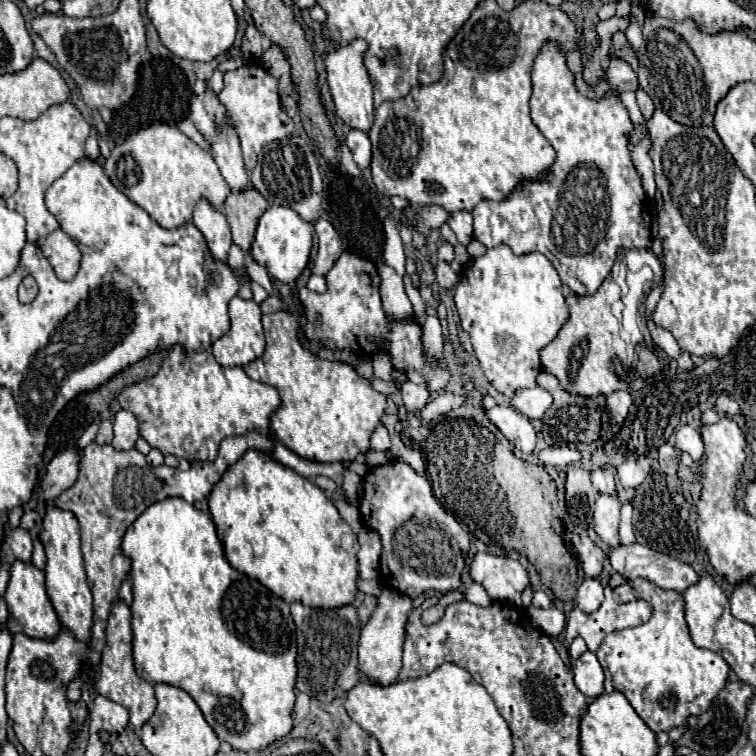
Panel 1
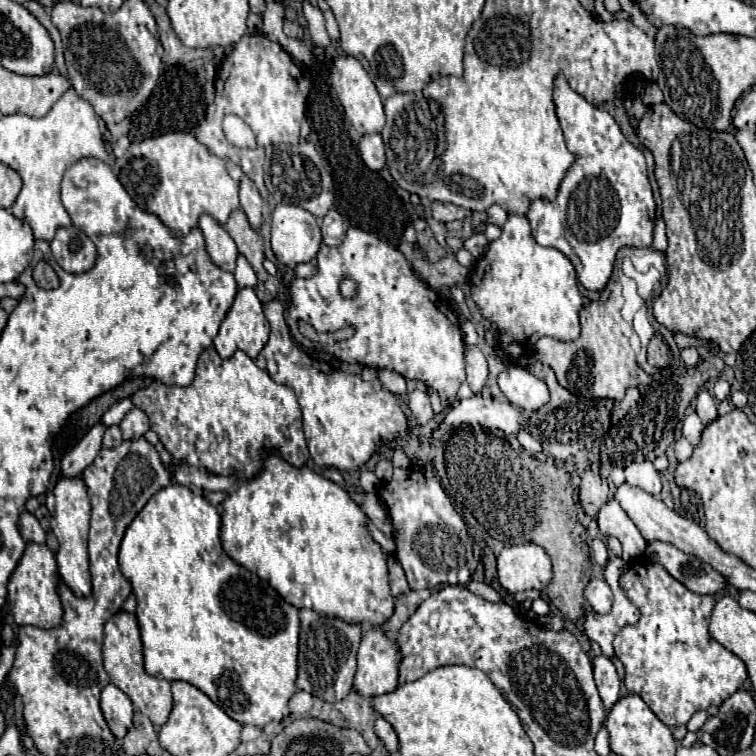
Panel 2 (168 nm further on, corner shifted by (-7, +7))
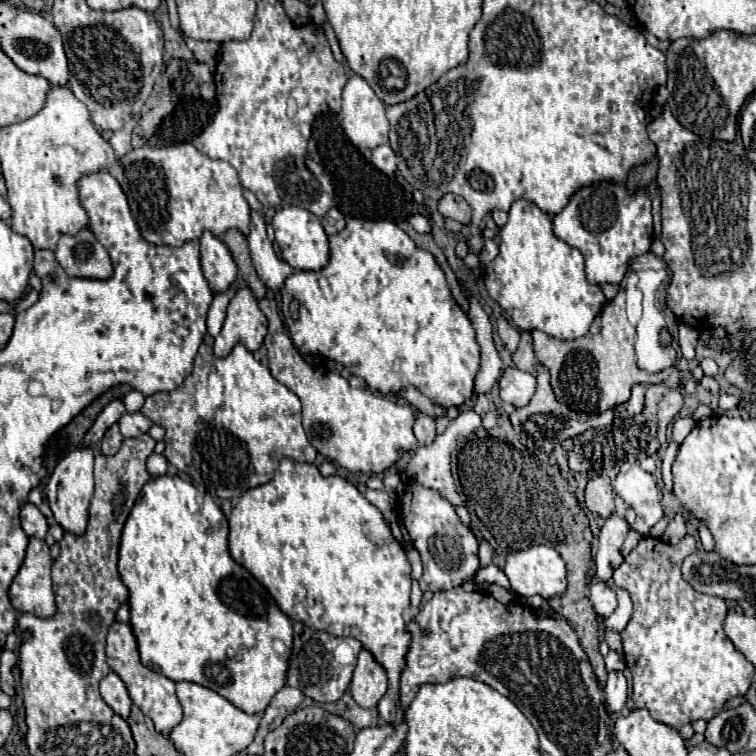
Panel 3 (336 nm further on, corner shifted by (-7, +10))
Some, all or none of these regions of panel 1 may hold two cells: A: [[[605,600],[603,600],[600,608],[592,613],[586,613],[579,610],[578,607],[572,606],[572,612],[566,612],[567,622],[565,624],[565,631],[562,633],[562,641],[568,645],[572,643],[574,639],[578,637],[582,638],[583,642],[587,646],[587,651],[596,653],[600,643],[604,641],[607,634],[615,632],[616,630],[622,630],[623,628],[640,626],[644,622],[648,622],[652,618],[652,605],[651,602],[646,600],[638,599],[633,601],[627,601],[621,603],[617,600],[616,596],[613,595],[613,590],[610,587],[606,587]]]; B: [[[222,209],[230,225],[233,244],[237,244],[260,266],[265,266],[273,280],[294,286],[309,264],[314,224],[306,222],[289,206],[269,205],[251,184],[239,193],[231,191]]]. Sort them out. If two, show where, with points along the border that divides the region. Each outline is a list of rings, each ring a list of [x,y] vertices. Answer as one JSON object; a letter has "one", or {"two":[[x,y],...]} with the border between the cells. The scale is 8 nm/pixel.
{"A":"one","B":{"two":[[269,205],[259,216],[250,248],[245,253]]}}

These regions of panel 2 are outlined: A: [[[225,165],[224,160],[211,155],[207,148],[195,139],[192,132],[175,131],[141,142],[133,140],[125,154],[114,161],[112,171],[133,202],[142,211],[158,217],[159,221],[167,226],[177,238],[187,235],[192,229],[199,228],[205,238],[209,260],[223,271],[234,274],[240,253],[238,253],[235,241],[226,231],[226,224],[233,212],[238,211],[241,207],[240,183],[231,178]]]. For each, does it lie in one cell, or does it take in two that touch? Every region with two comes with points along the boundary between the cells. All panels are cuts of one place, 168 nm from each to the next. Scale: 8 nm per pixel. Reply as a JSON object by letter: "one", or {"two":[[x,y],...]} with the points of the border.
{"A":{"two":[[225,226],[221,225],[209,214],[204,213],[197,221],[198,227]]}}

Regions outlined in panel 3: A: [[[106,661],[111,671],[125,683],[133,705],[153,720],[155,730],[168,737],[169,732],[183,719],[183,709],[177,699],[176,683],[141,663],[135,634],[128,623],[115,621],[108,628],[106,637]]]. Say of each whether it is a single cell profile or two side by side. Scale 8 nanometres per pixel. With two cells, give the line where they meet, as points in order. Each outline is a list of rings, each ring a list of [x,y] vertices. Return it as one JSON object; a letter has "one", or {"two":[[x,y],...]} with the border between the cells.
{"A":"one"}

